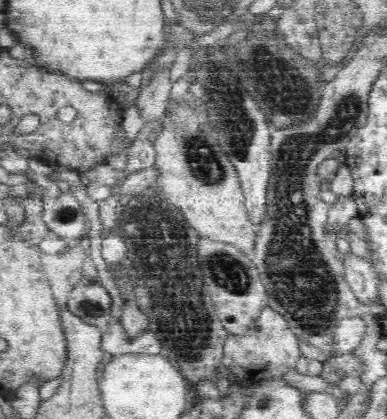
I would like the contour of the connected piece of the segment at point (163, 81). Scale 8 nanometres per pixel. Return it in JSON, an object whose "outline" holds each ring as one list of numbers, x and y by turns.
{"outline":[[161,69,153,74,148,86,139,88,139,97,137,98,135,105,141,110,140,117,144,122,159,119,160,114,166,112,170,100,172,83,173,82,170,81,170,69]]}

